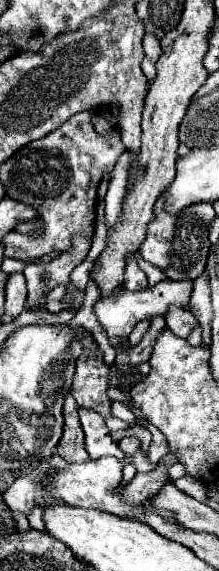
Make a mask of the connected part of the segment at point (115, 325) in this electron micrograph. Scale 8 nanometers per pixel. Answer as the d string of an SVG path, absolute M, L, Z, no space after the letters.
M165 279L165 281L157 283L151 289L143 289L143 291L137 291L137 293L127 291L127 289L117 289L115 293L101 295L97 299L97 303L93 305L93 313L95 313L97 321L101 323L101 327L105 329L109 339L113 339L113 337L125 339L125 337L129 337L129 333L133 331L133 327L141 319L151 319L155 315L165 315L169 305L187 307L191 291L193 291L193 283L191 281L171 281L171 279Z

